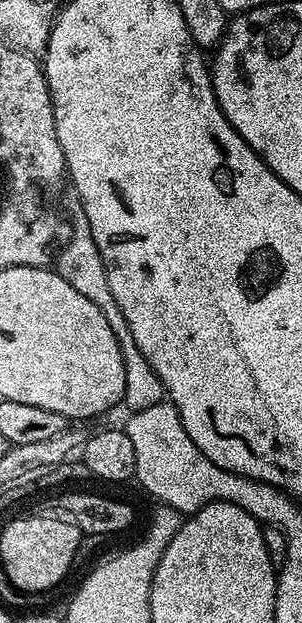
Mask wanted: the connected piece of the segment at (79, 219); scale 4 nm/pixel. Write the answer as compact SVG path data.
M80 210L74 211L73 233L70 234L69 241L63 244L60 245L61 252L59 248L55 256L55 270L63 278L63 282L75 286L75 290L79 290L83 298L95 302L95 306L103 310L103 318L107 318L107 326L111 326L119 342L125 371L124 407L129 407L128 411L134 413L147 410L147 406L162 403L166 399L165 388L161 385L155 370L151 370L147 358L139 354L139 346L135 346L135 338L131 338L131 330L127 330L127 318L123 318L123 310L119 310L119 302L115 302L115 297L111 294L111 286L107 286L107 274L103 266L103 258L99 258L99 246L95 246L95 238L91 238L91 226Z

